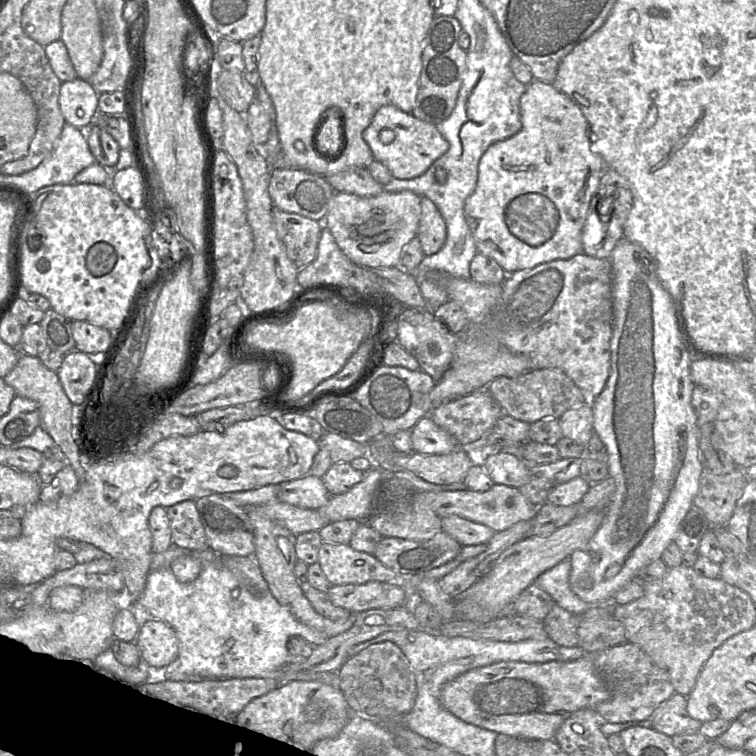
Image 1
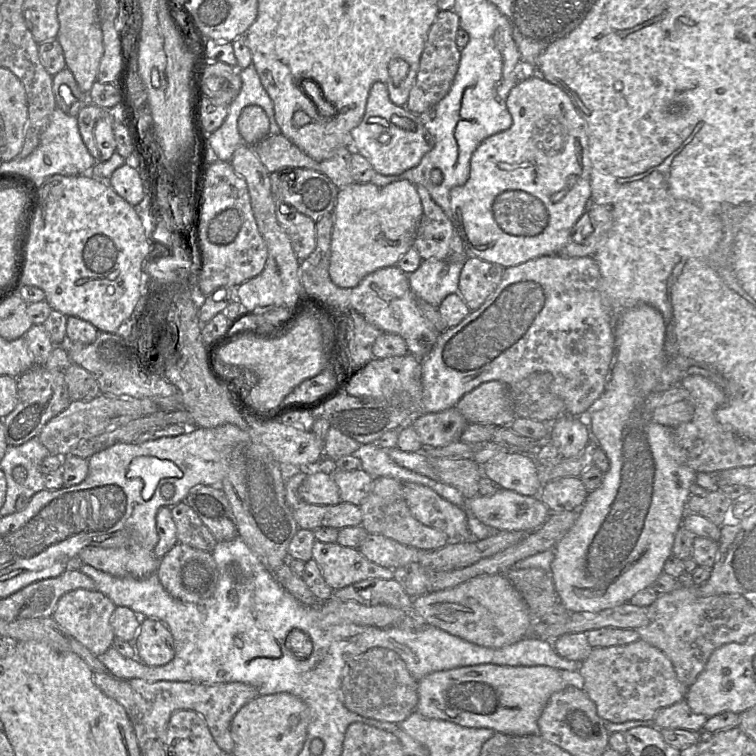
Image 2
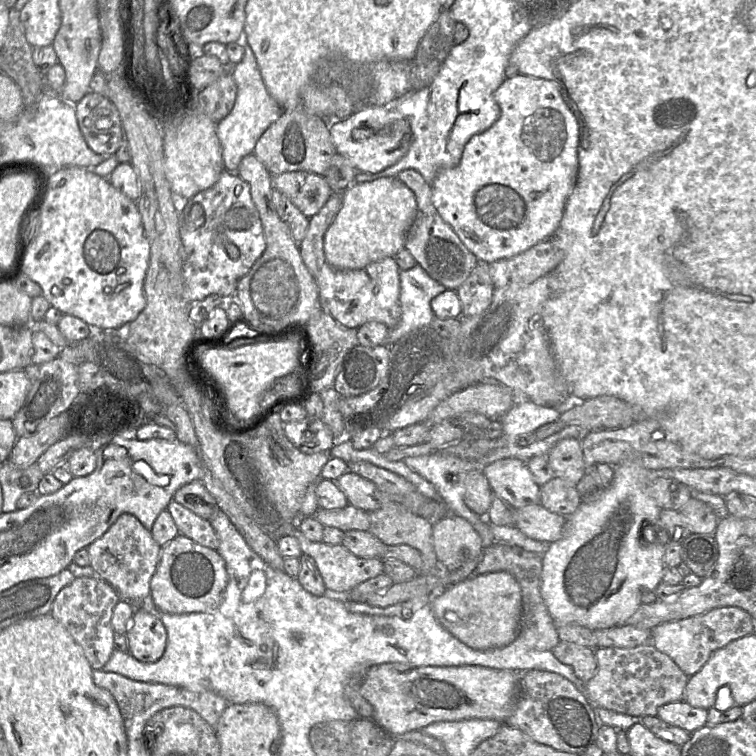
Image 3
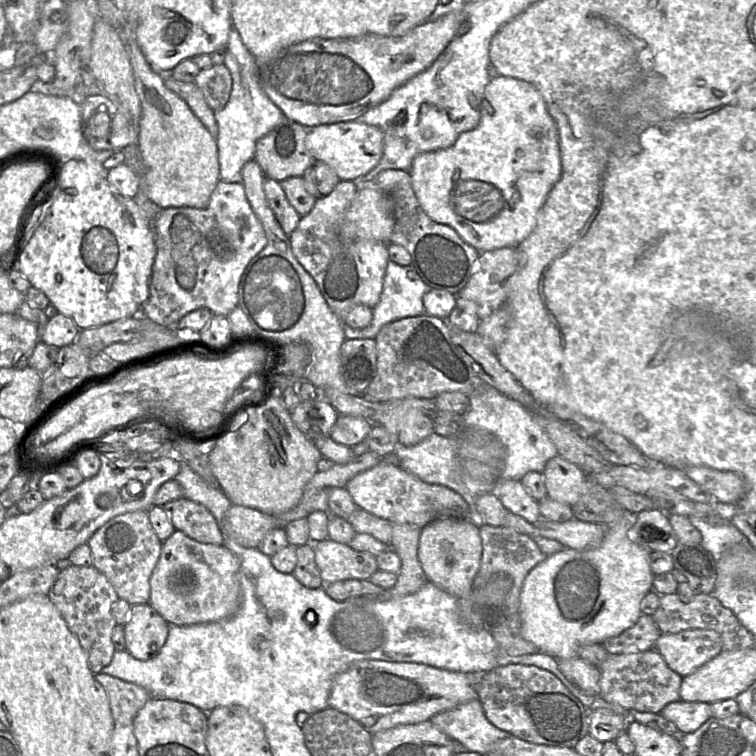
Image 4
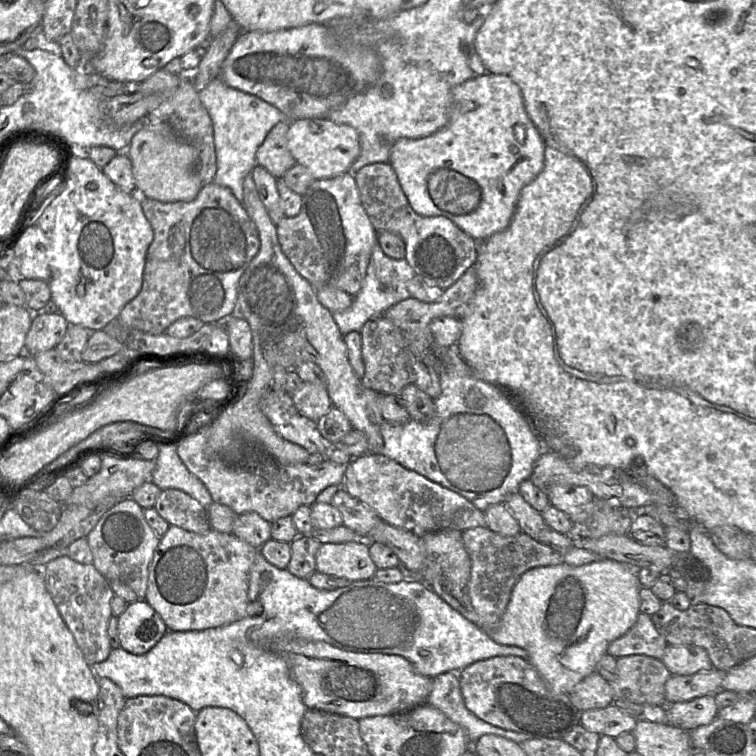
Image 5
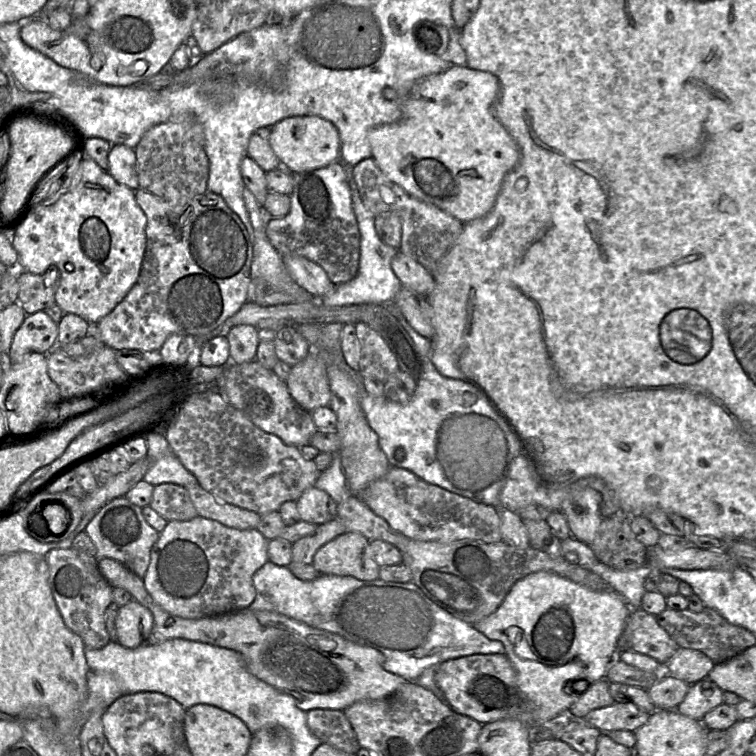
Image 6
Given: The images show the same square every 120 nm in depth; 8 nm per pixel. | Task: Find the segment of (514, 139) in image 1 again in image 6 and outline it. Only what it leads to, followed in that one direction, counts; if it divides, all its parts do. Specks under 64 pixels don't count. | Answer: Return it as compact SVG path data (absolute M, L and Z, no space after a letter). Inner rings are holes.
M451 66L444 72L430 75L418 81L408 95L401 101L401 118L393 123L383 124L372 128L368 133L372 157L381 171L394 183L401 186L411 196L430 203L441 210L451 214L462 223L485 216L494 206L502 182L506 174L511 171L519 161L519 148L501 122L495 117L493 107L500 93L498 78L485 71L473 70L468 67Z

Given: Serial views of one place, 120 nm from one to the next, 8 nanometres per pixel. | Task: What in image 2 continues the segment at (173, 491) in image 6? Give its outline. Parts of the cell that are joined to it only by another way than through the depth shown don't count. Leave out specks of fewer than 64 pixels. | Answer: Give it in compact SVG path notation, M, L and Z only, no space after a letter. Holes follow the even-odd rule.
M180 502L171 507L171 514L176 525L178 543L210 553L214 550L218 541L189 505Z

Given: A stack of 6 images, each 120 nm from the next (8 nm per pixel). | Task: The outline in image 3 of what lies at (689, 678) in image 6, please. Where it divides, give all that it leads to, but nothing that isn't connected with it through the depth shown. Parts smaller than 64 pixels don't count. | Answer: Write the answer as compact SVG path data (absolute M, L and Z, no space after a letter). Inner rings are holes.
M720 607L701 615L656 626L651 630L651 643L690 677L704 666L716 650L752 633L754 633L754 622L747 611L738 607Z

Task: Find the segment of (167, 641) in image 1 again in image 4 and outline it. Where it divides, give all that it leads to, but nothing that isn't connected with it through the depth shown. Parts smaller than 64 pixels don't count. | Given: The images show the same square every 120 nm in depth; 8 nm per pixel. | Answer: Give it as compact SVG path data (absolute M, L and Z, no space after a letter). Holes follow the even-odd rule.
M136 604L124 630L126 650L136 659L151 660L167 641L169 623L150 604Z

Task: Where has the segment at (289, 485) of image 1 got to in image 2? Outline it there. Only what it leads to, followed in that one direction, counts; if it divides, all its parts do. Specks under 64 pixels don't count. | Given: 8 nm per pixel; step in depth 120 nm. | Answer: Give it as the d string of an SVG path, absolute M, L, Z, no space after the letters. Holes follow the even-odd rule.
M327 468L309 469L298 488L298 496L314 505L337 505L342 502L338 486Z

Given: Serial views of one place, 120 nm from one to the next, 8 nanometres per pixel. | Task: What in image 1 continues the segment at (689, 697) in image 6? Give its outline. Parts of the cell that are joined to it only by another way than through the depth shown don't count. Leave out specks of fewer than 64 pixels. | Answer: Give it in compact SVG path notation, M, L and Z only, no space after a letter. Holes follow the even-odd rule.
M674 693L668 700L663 702L649 718L652 722L653 729L669 737L676 734L698 732L702 722L693 719L687 712L687 697Z

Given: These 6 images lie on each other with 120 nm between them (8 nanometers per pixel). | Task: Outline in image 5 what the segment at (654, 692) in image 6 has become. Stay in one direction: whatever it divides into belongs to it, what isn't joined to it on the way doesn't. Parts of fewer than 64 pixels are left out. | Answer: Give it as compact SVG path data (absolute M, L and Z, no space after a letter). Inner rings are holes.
M712 668L690 675L671 675L665 683L667 705L704 695L715 695L721 690L725 674L724 670Z

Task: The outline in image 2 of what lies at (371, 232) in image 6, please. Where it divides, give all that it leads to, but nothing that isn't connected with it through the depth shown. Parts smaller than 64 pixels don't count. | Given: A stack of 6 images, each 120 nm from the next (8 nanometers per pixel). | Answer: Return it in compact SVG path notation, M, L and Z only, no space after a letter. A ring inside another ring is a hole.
M422 260L419 267L407 275L413 295L438 308L446 296L458 292L463 266L464 261Z

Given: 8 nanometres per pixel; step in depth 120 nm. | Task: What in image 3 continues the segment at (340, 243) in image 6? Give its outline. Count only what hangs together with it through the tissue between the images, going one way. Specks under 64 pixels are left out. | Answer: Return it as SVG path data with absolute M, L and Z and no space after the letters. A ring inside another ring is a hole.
M332 192L320 211L309 218L305 238L299 244L301 258L314 277L323 312L348 328L359 328L367 322L380 322L388 328L401 318L400 268L394 257L386 257L359 270L338 270L328 264L324 252L324 237L342 205L342 192Z

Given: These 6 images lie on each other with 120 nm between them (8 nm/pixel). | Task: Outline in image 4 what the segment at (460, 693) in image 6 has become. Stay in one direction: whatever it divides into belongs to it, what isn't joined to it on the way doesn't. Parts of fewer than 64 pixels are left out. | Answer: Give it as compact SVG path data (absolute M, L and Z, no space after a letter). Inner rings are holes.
M508 664L495 667L489 671L484 672L480 676L480 680L476 683L476 691L477 699L481 702L487 719L496 727L505 730L511 735L516 736L525 741L542 745L574 748L574 746L581 738L589 734L588 710L590 709L585 707L583 703L575 695L573 695L570 690L553 673L541 669L537 666L530 666L524 664Z

